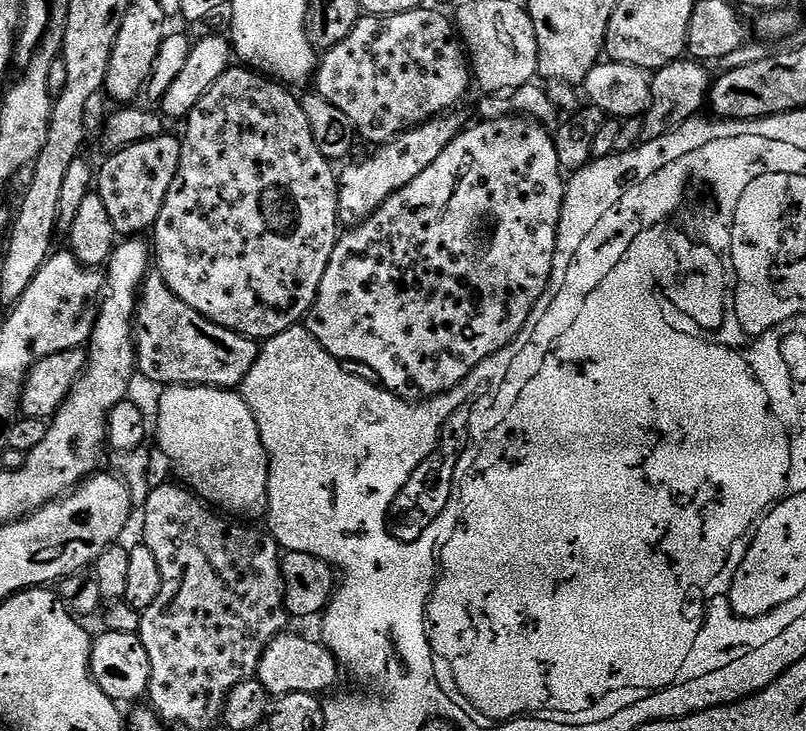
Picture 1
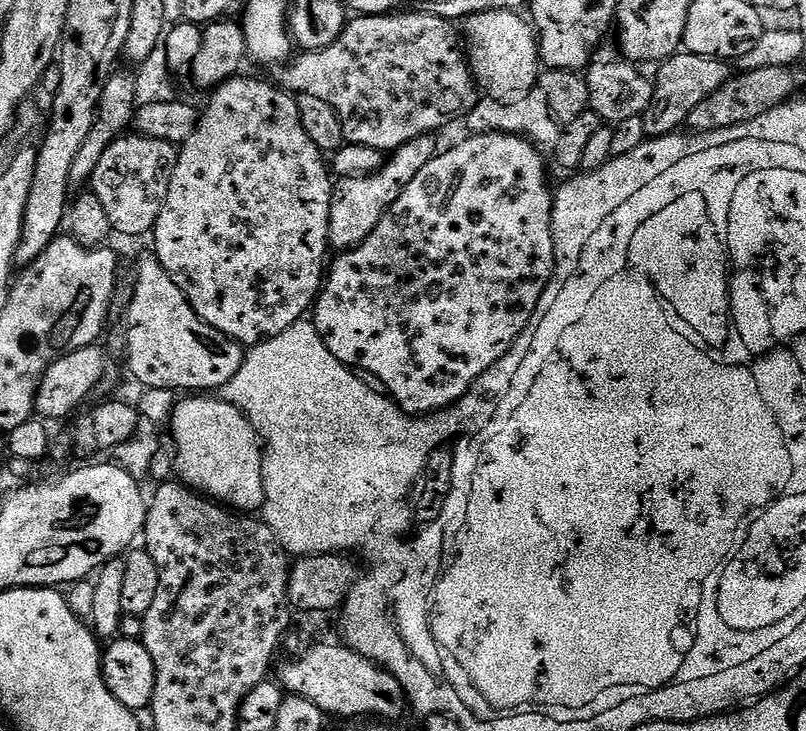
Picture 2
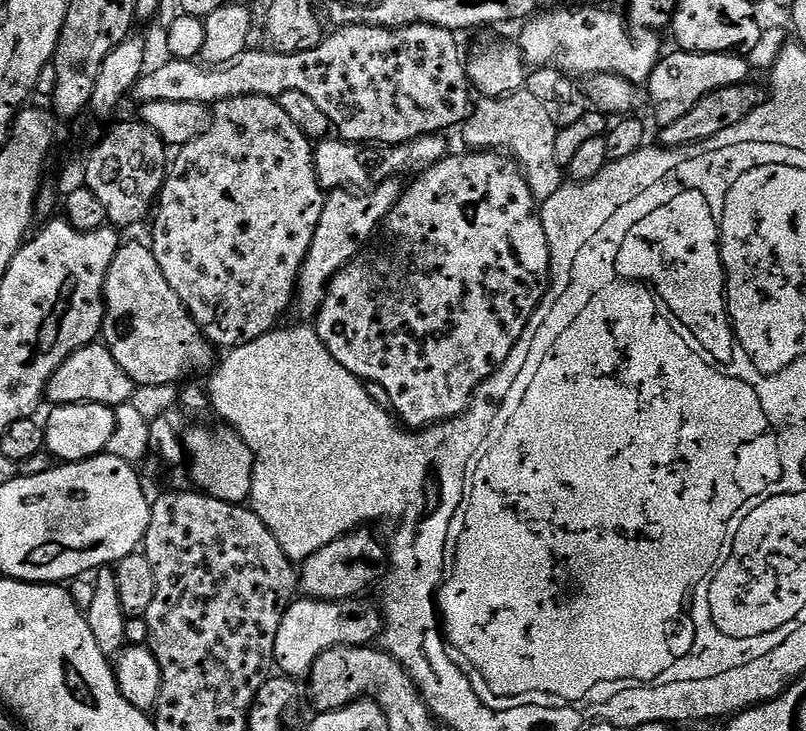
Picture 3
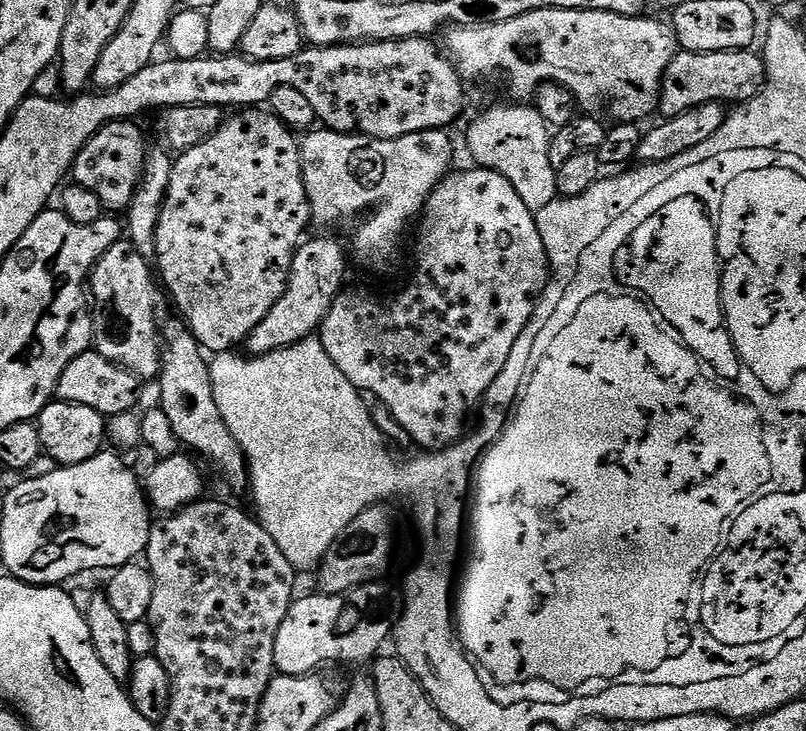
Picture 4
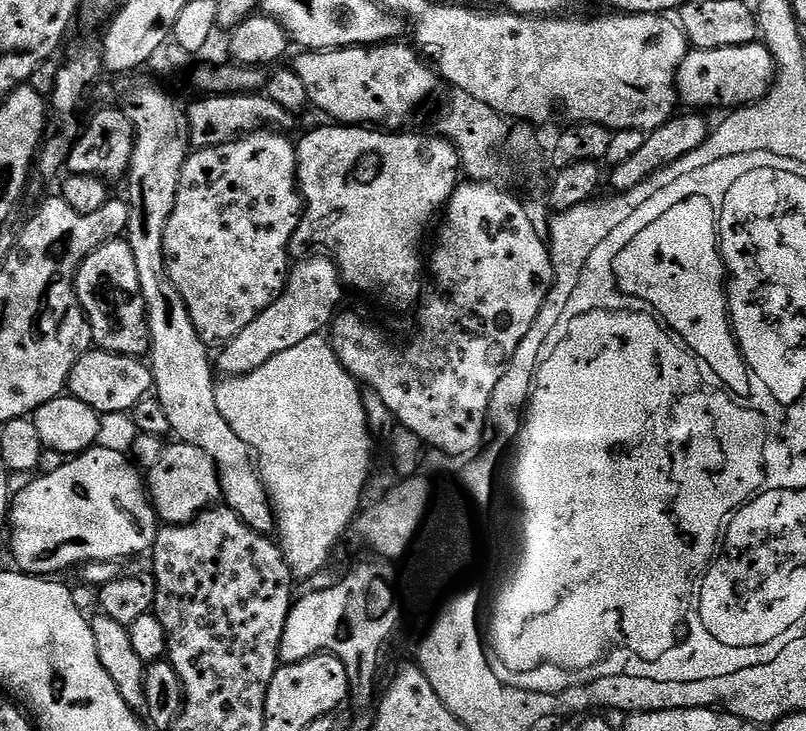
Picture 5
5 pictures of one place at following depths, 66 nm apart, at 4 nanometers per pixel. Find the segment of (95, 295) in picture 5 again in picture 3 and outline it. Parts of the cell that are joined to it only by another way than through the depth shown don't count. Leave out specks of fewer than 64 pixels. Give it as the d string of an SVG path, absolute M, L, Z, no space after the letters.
M136 240L130 241L129 244L128 241L121 243L106 274L103 301L103 343L110 350L114 362L118 362L118 366L122 366L122 370L126 370L126 374L141 389L164 388L167 384L178 383L179 380L187 381L191 372L208 374L215 369L218 363L217 349L204 337L203 328L189 314L182 298L174 294L174 286L166 282L166 274L162 274L162 266L158 266L158 258L154 258L147 243L139 244Z

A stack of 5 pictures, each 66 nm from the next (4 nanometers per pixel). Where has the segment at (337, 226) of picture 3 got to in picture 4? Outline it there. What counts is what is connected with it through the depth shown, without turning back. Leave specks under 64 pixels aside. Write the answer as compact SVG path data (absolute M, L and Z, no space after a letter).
M316 236L313 240L305 239L296 250L282 298L274 302L274 310L270 310L270 314L266 314L262 322L258 322L258 326L248 337L247 351L253 356L265 356L267 352L315 337L326 314L330 314L332 303L345 287L344 271L347 268L348 256L334 237Z

